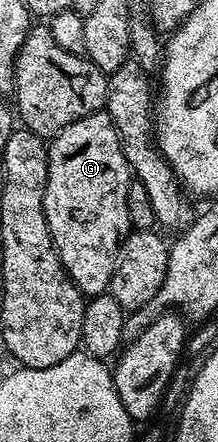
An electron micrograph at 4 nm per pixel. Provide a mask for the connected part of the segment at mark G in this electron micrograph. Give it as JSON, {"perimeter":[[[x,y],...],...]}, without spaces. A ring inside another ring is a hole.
{"perimeter":[[[106,111],[94,112],[92,116],[81,118],[65,130],[61,130],[50,141],[47,150],[47,189],[45,190],[45,210],[51,237],[55,239],[55,249],[63,263],[63,269],[72,282],[79,287],[84,297],[102,296],[111,287],[111,276],[121,255],[121,245],[125,239],[123,227],[128,227],[127,191],[133,173],[123,153],[117,130]]]}

